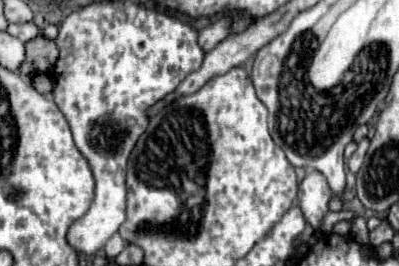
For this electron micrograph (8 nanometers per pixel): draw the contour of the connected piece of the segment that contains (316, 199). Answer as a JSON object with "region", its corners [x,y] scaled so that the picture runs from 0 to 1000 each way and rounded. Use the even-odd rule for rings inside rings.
{"region":[[[777,643],[752,688],[747,771],[752,771],[767,831],[787,861],[802,861],[802,846],[822,801],[827,748],[832,748],[832,718],[817,688],[817,665],[802,643]]]}

